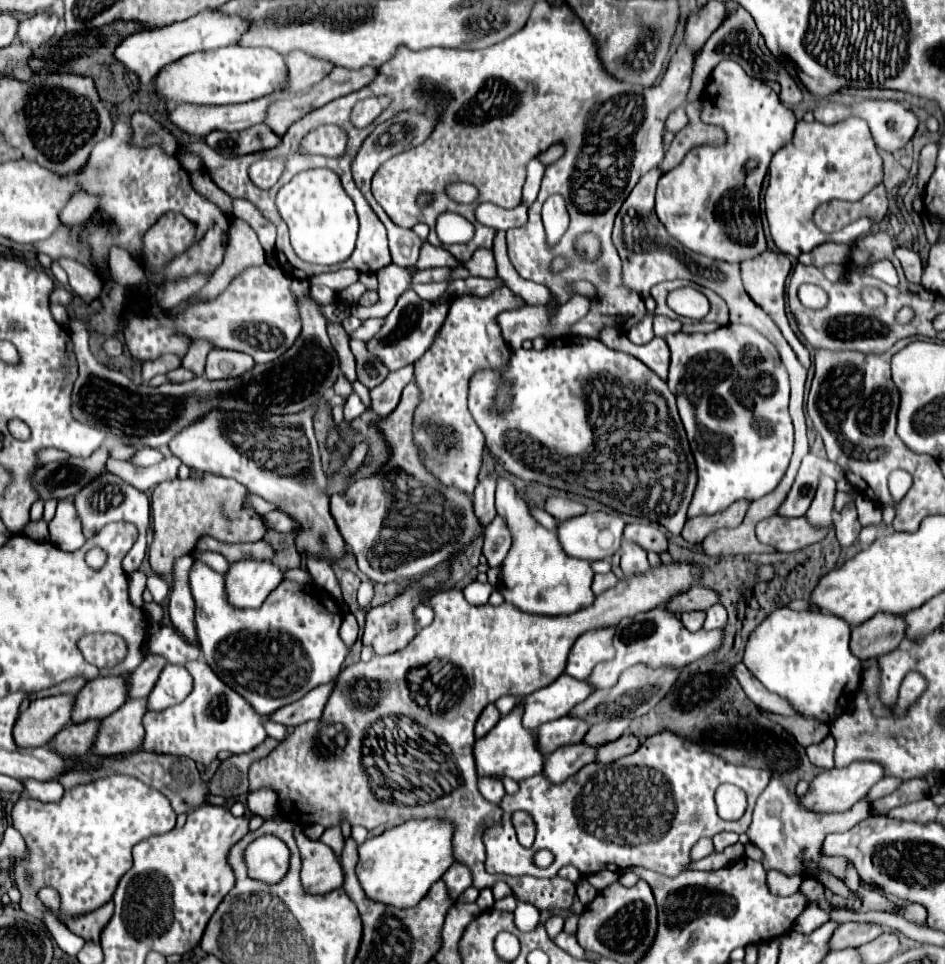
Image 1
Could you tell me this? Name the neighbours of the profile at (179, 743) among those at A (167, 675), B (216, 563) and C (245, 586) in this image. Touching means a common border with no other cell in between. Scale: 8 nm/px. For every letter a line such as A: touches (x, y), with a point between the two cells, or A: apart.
A: touches (180, 701)
B: apart
C: apart

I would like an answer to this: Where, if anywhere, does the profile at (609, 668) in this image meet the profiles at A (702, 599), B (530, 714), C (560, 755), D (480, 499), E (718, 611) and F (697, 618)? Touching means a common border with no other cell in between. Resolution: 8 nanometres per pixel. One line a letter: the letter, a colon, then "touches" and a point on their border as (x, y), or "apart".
A: touches (670, 611)
B: touches (589, 684)
C: apart
D: apart
E: touches (713, 629)
F: touches (687, 628)

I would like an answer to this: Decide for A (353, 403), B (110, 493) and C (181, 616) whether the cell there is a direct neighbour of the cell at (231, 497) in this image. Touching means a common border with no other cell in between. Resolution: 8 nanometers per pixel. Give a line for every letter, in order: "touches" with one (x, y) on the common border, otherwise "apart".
A: apart
B: touches (150, 512)
C: touches (177, 558)

